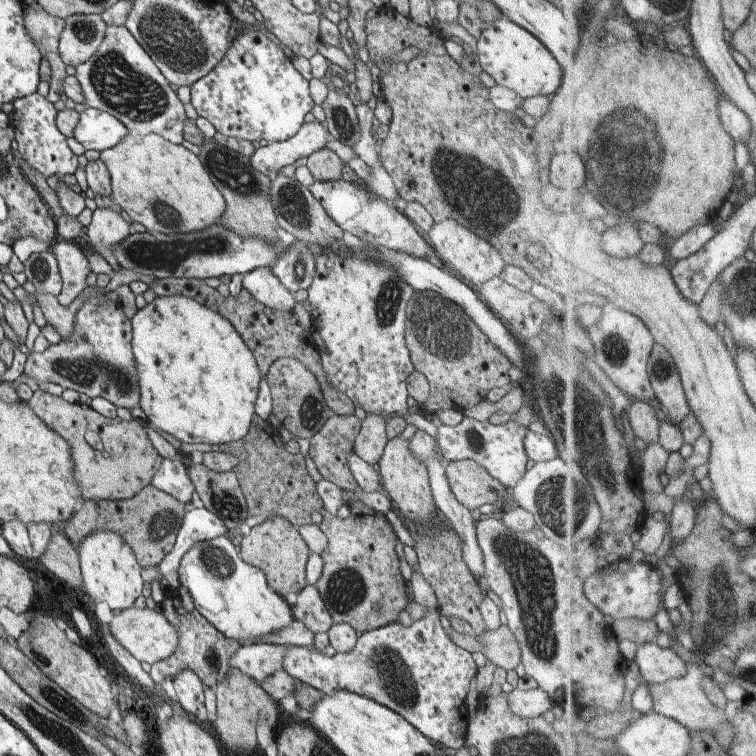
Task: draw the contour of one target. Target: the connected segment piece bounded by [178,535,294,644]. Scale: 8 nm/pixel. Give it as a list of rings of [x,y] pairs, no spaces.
[[[231,535],[219,536],[191,546],[190,550],[182,556],[182,562],[178,567],[178,576],[179,583],[186,586],[188,594],[192,596],[194,608],[214,628],[233,641],[244,639],[245,643],[250,644],[249,639],[262,638],[273,632],[281,631],[294,621],[291,606],[267,583],[265,574],[260,568],[246,564],[246,561],[242,560],[234,544],[232,544]]]

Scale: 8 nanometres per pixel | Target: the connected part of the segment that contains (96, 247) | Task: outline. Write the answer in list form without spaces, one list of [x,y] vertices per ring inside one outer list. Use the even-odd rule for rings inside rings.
[[[96,208],[92,220],[86,227],[82,241],[90,246],[92,252],[98,252],[111,265],[115,273],[121,268],[112,248],[128,238],[131,226],[122,217],[120,212],[110,208]]]

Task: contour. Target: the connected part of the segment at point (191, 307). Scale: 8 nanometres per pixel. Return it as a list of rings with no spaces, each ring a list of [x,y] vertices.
[[[182,295],[156,297],[131,318],[140,407],[154,428],[180,441],[226,445],[248,434],[262,374],[232,322]]]

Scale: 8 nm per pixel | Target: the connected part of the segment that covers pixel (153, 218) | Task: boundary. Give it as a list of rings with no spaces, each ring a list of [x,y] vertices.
[[[129,132],[128,136],[124,136],[114,148],[109,148],[100,152],[100,160],[106,164],[108,172],[111,176],[111,198],[113,201],[122,209],[134,222],[142,224],[150,232],[161,232],[164,234],[179,234],[179,235],[189,235],[191,232],[200,232],[200,230],[206,230],[214,224],[220,223],[220,218],[222,214],[226,214],[226,202],[222,193],[216,185],[213,183],[213,180],[209,177],[209,173],[206,172],[206,168],[196,154],[192,153],[190,150],[185,148],[183,145],[177,145],[171,142],[168,142],[165,138],[157,134],[147,134],[142,136],[141,134]]]

